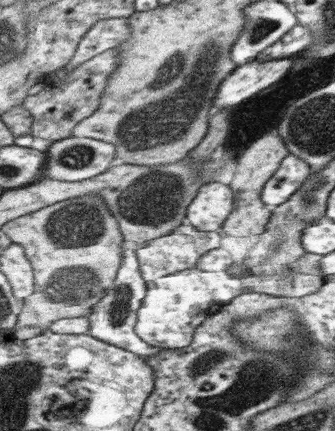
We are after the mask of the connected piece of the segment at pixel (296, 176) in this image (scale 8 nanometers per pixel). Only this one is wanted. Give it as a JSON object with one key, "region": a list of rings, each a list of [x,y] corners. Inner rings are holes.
{"region":[[[288,155],[280,163],[280,169],[268,179],[264,187],[264,203],[268,203],[268,207],[282,207],[306,183],[308,175],[308,163],[296,155]]]}

